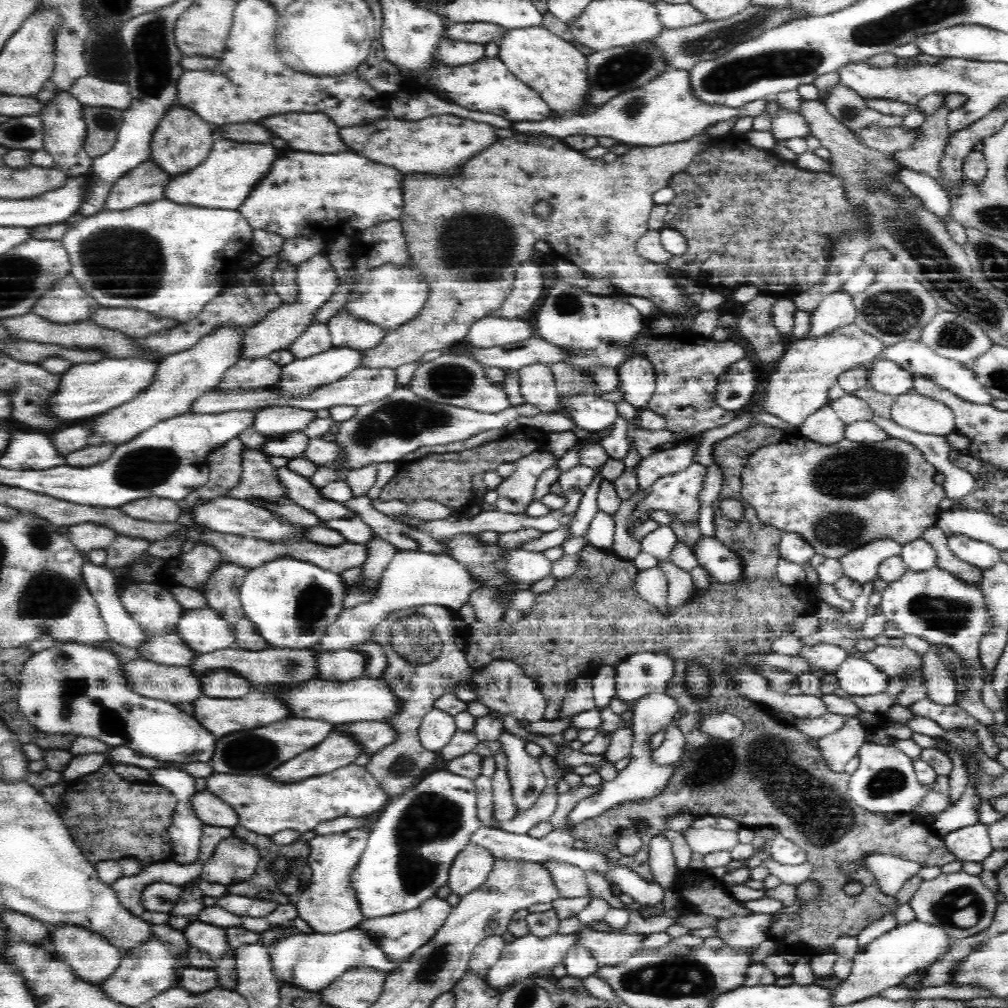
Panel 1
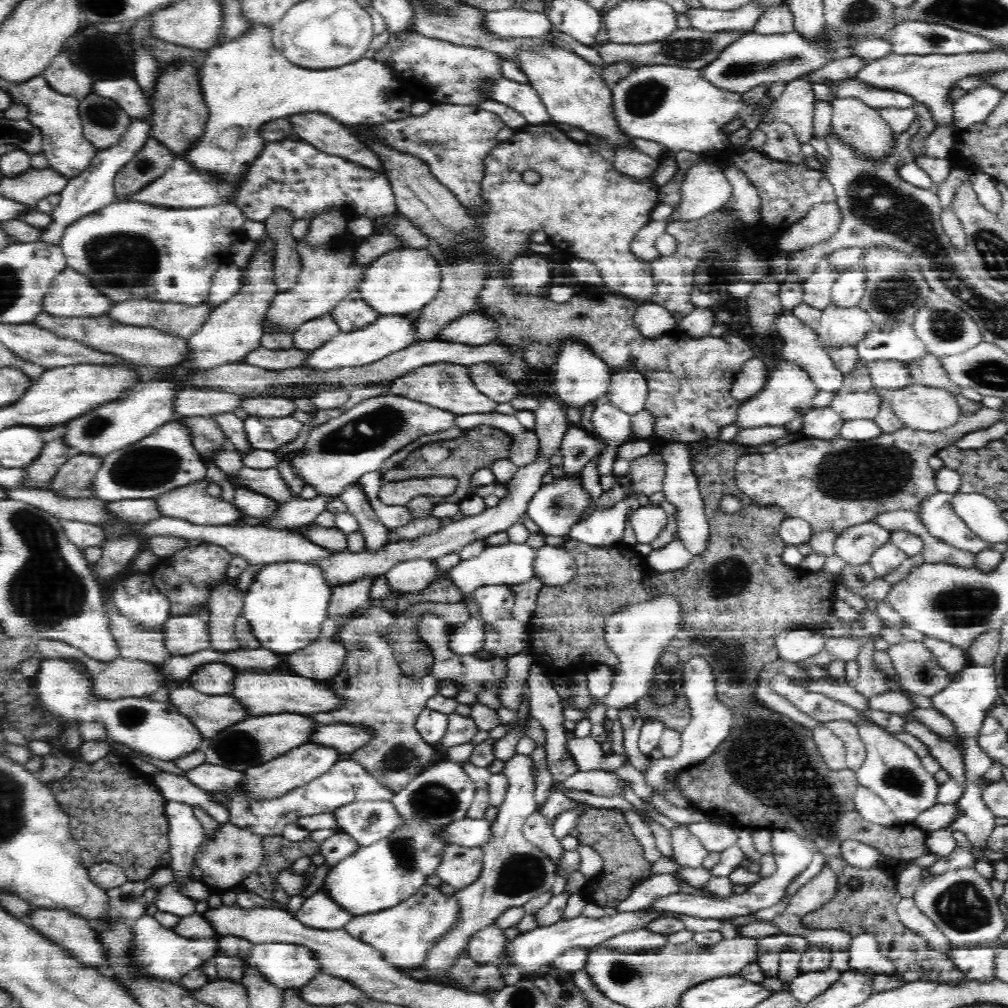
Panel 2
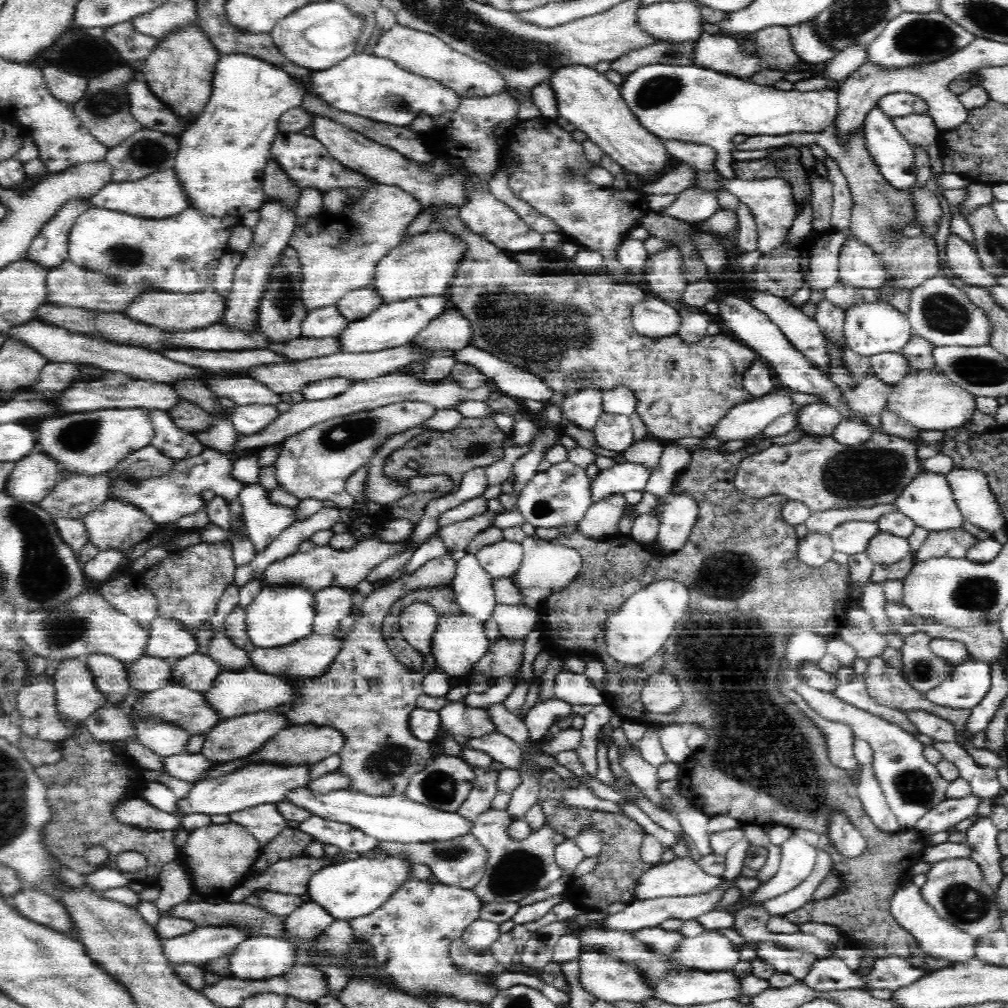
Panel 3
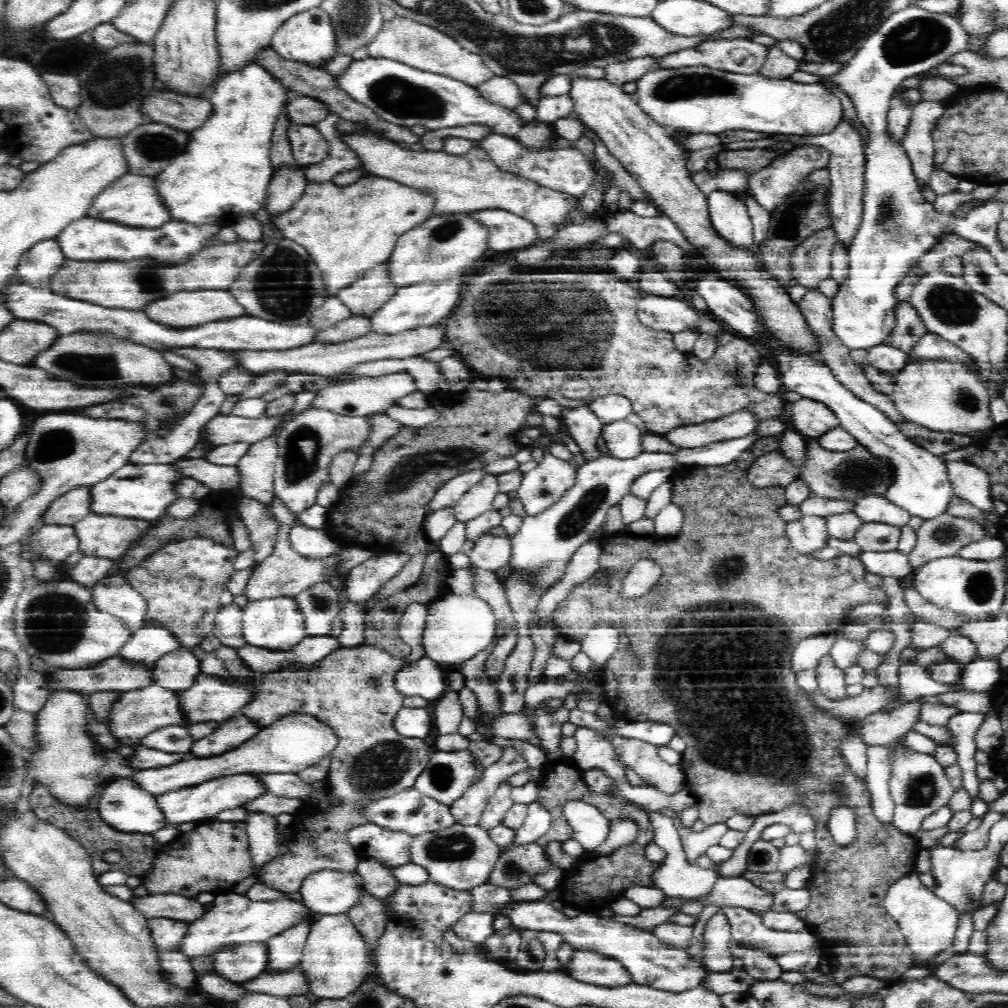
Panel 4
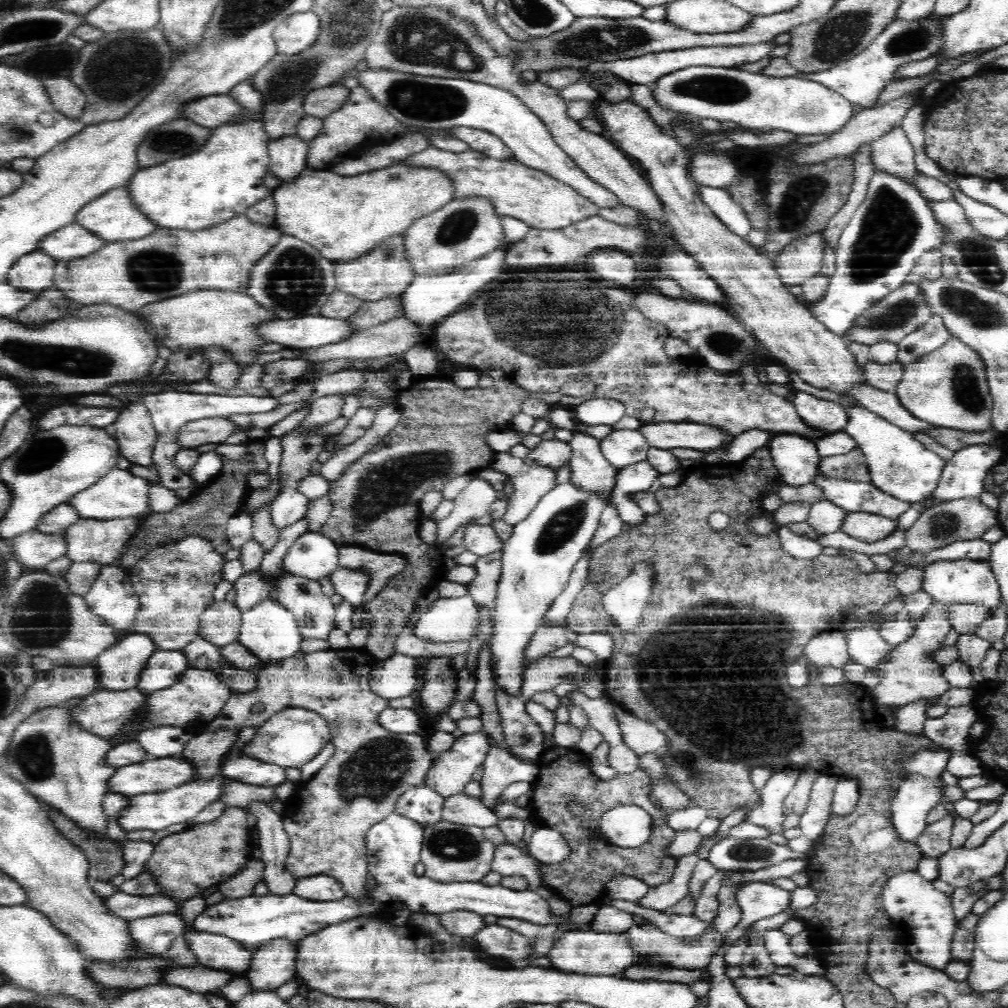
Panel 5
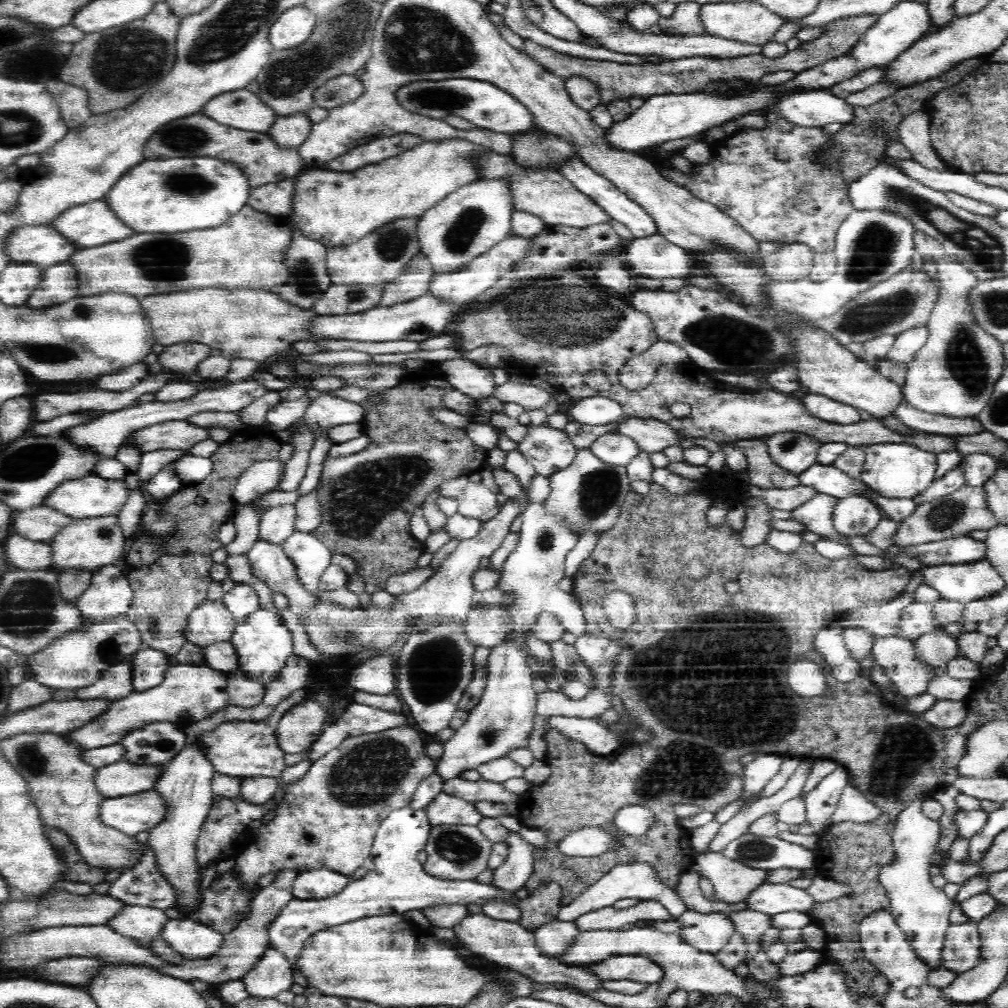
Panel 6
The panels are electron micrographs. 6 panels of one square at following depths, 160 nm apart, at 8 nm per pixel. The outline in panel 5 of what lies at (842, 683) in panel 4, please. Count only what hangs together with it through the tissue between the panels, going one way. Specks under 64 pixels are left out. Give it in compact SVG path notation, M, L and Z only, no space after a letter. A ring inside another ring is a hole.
M827 631L814 636L803 651L806 660L817 667L843 667L849 660L849 644L843 631Z

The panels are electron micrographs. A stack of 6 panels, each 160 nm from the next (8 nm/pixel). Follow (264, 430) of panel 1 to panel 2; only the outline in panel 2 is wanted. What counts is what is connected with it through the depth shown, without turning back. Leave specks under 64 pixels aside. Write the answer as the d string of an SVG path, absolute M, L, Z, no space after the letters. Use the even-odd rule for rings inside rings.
M244 396L240 407L249 416L264 418L290 417L297 410L293 401L280 397Z

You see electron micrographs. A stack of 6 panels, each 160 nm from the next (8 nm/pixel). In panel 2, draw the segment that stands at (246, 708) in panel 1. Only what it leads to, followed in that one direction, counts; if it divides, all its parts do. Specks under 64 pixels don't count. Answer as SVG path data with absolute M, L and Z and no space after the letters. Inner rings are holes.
M179 683L169 690L169 698L171 706L190 719L207 741L220 730L249 717L231 694L206 695L192 685Z

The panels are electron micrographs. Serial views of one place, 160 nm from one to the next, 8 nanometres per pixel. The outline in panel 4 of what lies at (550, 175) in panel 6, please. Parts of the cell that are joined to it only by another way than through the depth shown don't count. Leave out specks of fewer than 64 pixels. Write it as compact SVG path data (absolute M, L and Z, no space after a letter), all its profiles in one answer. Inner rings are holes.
M378 134L339 135L340 139L347 144L347 147L357 154L358 159L360 159L361 168L365 168L364 172L366 174L389 177L392 180L400 181L402 184L414 185L418 189L430 189L430 191L434 191L436 204L434 212L430 215L454 212L473 213L479 210L489 210L489 208L508 210L518 216L522 216L522 218L526 218L526 220L530 220L532 224L536 225L539 239L546 241L556 234L556 228L568 223L570 212L574 208L577 208L577 202L580 201L580 197L574 196L573 193L546 188L538 184L537 181L518 176L517 173L498 169L490 159L490 155L482 147L476 145L465 154L453 155L446 152L445 149L440 151L426 151L417 147L407 148L401 146L399 143L383 139Z

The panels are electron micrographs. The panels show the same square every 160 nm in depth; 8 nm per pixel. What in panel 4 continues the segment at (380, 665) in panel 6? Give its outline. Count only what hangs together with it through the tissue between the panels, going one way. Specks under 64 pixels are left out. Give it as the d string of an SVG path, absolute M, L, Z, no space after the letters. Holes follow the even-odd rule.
M426 656L404 664L394 678L394 685L406 697L421 696L428 700L438 699L448 689L446 670Z

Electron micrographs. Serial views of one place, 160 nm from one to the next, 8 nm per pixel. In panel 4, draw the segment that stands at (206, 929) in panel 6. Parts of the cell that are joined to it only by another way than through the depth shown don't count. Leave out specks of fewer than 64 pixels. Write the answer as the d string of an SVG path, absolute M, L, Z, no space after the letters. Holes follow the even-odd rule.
M266 943L226 946L216 949L212 955L214 955L214 974L237 984L263 975L268 964Z

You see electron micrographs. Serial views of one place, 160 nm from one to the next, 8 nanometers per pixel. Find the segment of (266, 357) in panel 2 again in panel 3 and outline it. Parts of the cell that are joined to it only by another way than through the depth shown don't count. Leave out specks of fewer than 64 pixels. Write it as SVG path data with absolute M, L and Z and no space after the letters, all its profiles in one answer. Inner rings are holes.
M328 336L326 338L298 337L288 342L270 343L266 349L273 349L274 352L285 354L291 360L305 362L310 358L318 358L333 353L339 353L339 336Z

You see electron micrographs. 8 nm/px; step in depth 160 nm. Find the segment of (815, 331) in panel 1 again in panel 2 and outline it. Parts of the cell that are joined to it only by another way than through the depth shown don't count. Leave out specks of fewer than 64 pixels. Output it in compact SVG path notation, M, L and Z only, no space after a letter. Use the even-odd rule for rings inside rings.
M859 261L854 268L842 270L840 278L836 278L832 290L831 301L836 305L859 305L865 291L865 267Z

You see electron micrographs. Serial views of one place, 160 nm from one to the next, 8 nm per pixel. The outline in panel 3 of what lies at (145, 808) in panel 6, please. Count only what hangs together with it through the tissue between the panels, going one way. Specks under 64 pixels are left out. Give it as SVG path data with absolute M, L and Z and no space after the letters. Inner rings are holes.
M262 762L244 766L228 775L219 776L216 779L206 779L194 782L185 799L178 799L179 810L186 814L227 814L244 812L245 810L259 809L263 804L276 804L286 801L287 793L292 788L307 786L310 782L310 764L300 766L277 766Z

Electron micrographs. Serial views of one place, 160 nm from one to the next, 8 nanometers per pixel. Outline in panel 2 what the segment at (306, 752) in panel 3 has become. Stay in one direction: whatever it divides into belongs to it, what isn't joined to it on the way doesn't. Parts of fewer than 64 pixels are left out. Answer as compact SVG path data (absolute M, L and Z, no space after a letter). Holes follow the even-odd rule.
M332 723L318 725L311 732L307 742L317 746L324 746L331 750L336 750L340 754L354 752L355 749L362 748L367 744L369 732L360 726L353 726L350 723Z

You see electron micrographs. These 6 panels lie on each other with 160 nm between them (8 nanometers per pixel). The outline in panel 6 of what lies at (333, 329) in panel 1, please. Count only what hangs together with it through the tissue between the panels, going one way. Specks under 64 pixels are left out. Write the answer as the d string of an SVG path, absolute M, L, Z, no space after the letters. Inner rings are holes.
M399 217L390 220L350 244L338 248L326 247L326 270L331 283L334 284L380 284L386 285L394 278L402 276L406 264L421 252L418 235L420 217Z

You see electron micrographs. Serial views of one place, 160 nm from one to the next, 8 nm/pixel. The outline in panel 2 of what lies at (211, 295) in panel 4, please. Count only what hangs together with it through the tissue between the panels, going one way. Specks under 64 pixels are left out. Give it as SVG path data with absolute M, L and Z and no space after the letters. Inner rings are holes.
M152 297L136 298L136 300L126 300L117 303L108 312L108 316L114 316L114 320L122 324L130 324L134 326L156 328L160 332L170 333L172 336L185 337L192 336L205 322L208 315L212 312L213 307L209 303L198 304L198 306L188 306L187 304L178 304L177 301L157 300Z

